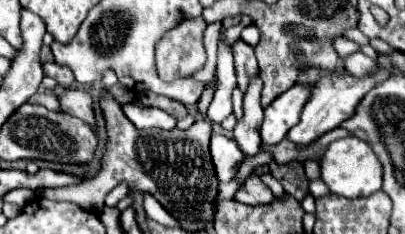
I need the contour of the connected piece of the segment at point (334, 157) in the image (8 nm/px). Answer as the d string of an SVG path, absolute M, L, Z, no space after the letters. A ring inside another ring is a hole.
M346 137L334 141L326 149L320 167L322 167L322 181L330 187L334 195L356 199L356 197L368 197L382 189L382 163L368 147L368 143L364 143L358 137Z

